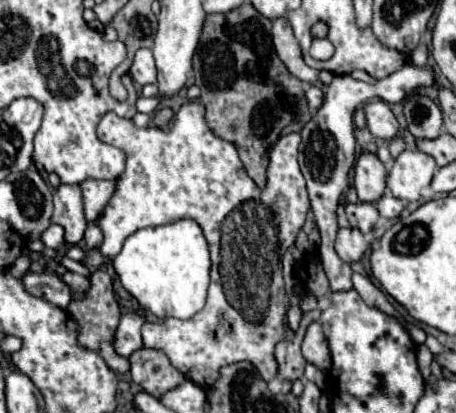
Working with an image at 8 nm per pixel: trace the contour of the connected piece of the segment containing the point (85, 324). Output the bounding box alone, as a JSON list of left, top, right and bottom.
[67,272,129,374]

